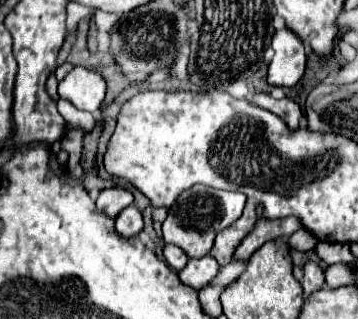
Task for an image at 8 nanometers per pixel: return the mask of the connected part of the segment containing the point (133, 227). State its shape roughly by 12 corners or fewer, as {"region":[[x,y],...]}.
{"region":[[130,205],[116,217],[116,231],[134,237],[142,231],[142,213]]}

